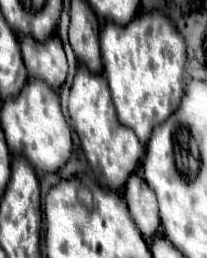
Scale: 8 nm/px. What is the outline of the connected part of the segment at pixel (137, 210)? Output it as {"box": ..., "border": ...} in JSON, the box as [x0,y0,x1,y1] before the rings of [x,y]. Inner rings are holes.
{"box":[123,175,161,239],"border":[[[131,175],[125,185],[123,197],[129,207],[131,219],[135,221],[143,239],[151,239],[159,231],[159,225],[161,225],[155,193],[139,175]]]}

